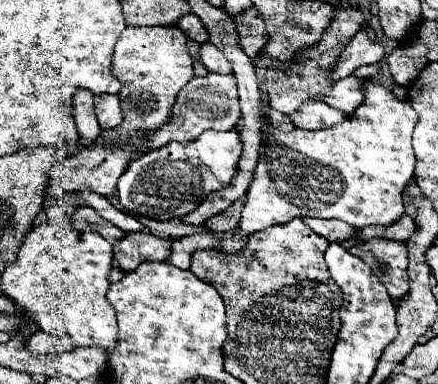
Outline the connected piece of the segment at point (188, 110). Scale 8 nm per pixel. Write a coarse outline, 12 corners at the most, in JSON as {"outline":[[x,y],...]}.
{"outline":[[207,74],[179,90],[173,118],[139,152],[205,130],[231,130],[241,118],[235,78]]}

